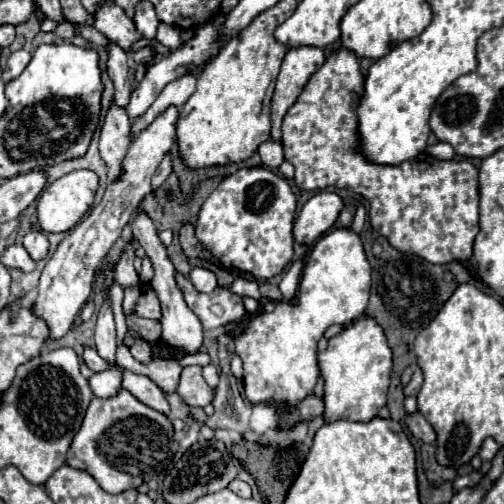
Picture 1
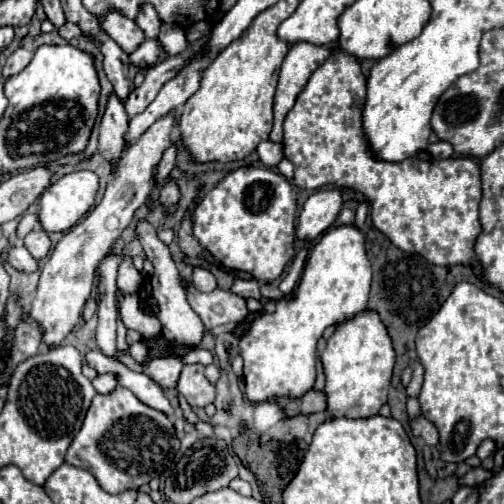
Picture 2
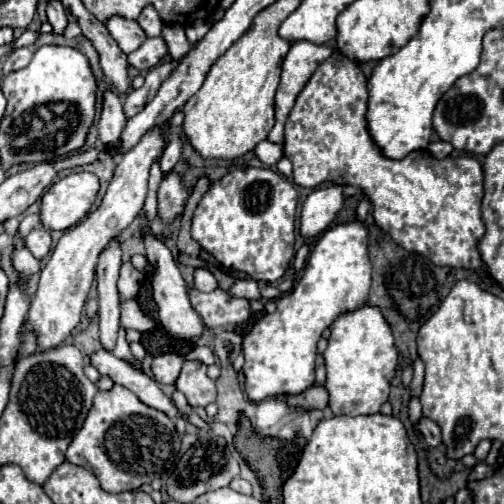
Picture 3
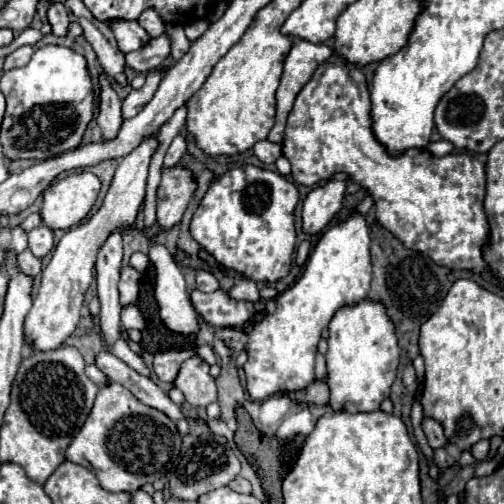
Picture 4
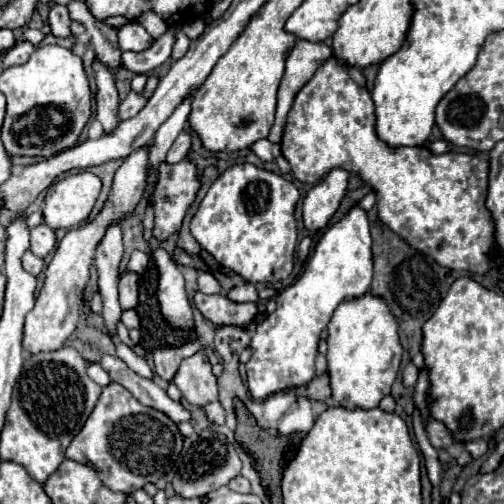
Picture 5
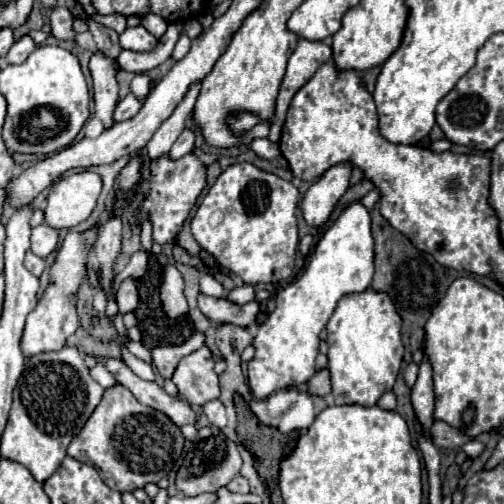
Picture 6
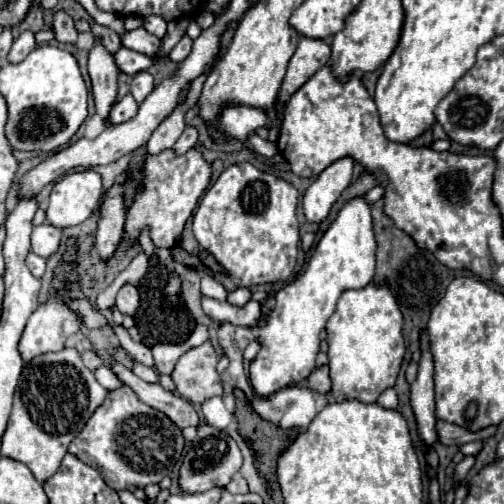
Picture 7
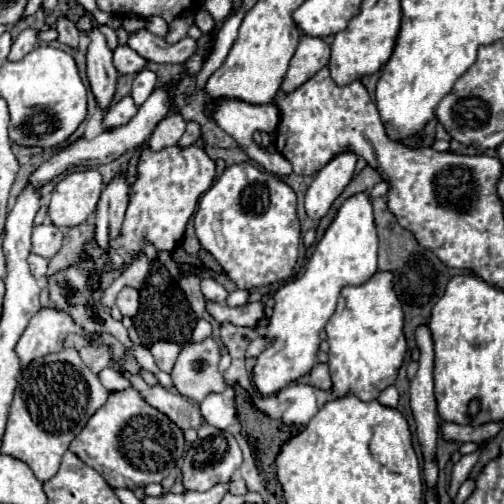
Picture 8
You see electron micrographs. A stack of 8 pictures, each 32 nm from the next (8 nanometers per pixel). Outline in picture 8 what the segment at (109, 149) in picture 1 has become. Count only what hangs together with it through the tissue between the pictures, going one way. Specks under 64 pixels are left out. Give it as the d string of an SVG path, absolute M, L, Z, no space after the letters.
M92 28L86 32L86 36L90 38L88 52L86 52L86 76L96 96L98 108L106 112L106 106L114 96L118 72L112 64L112 50L108 48L104 34L98 28Z

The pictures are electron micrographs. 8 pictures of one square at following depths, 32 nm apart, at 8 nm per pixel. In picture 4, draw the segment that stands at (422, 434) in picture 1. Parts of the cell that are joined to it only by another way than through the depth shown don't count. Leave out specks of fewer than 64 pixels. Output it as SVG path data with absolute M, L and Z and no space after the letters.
M424 418L422 428L424 428L426 438L428 438L428 444L430 444L432 448L442 448L442 446L448 444L448 438L446 438L446 434L444 434L444 428L442 428L436 420Z

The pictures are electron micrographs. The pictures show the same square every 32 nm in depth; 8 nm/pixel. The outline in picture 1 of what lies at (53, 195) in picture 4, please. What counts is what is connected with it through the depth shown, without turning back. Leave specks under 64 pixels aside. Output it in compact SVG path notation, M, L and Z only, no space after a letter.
M74 170L54 184L50 184L38 198L38 224L44 232L66 232L70 230L92 206L98 190L98 176L92 170Z

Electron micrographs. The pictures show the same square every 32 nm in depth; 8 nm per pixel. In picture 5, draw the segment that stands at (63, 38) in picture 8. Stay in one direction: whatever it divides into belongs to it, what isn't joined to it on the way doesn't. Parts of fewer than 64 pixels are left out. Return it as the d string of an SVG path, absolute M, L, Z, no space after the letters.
M54 4L52 10L50 10L50 16L48 16L48 22L50 22L50 28L52 28L52 34L56 38L70 38L72 32L70 32L70 14L68 14L68 8L66 6L60 6L60 4Z

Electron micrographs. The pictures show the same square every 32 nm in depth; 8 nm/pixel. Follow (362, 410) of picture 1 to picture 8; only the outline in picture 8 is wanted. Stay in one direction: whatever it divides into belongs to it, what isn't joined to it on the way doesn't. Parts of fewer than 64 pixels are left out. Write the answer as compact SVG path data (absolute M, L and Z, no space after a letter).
M388 270L376 272L358 286L344 286L336 312L326 324L328 334L328 366L334 396L354 394L364 402L376 400L378 394L394 384L404 362L408 344L404 336L404 312L394 292L394 276Z

